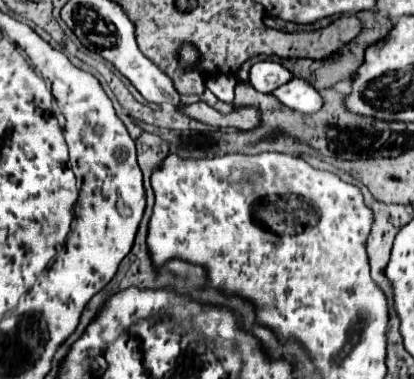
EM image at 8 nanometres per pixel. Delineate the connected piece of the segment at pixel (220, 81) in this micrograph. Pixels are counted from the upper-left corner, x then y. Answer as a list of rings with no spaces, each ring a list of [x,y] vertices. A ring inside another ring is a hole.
[[[215,75],[206,79],[206,87],[223,102],[233,103],[237,79],[234,75]]]

